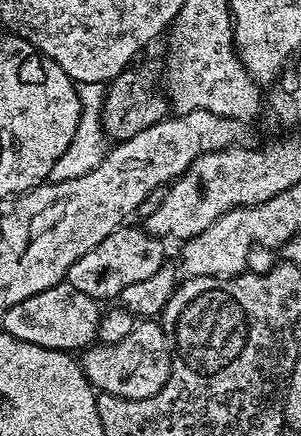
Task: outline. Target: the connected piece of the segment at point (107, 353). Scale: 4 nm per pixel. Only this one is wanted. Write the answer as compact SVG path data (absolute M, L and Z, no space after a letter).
M137 321L130 336L117 342L96 344L83 351L82 369L88 383L101 395L130 400L149 398L164 387L172 371L170 339L159 321Z

